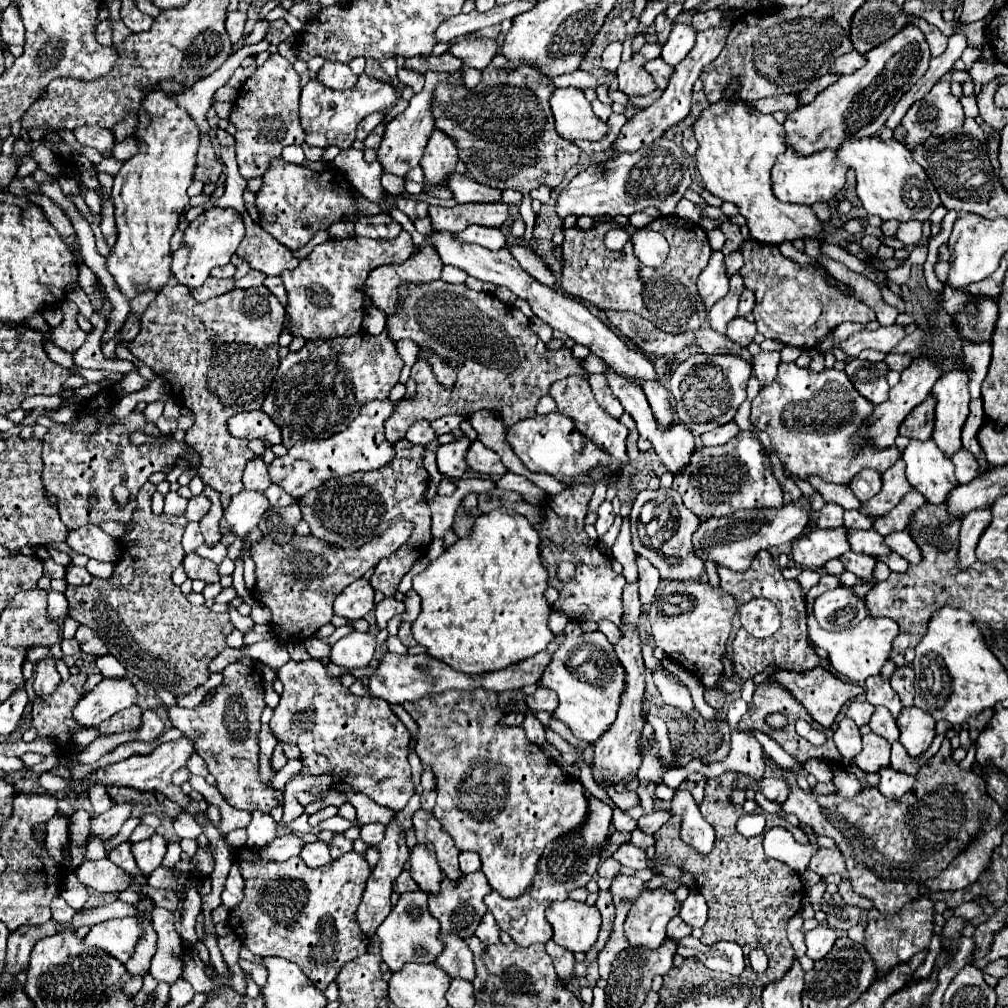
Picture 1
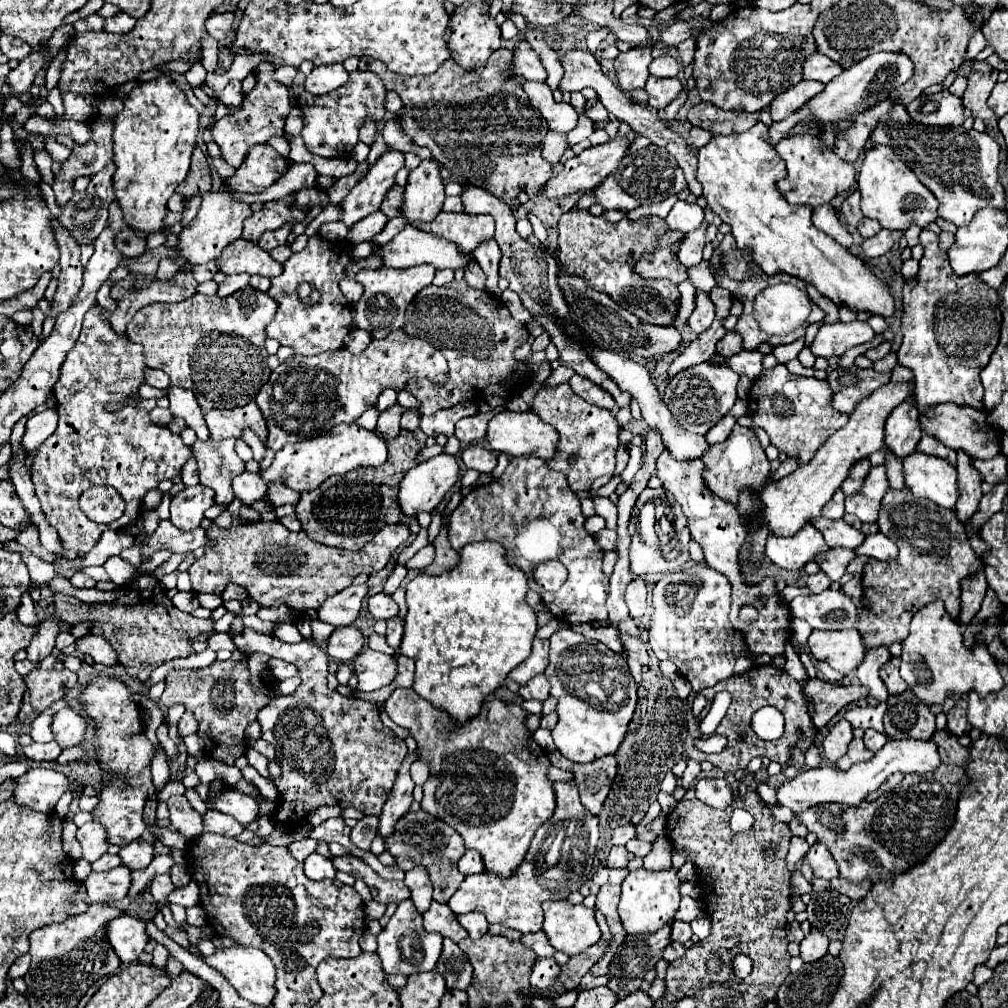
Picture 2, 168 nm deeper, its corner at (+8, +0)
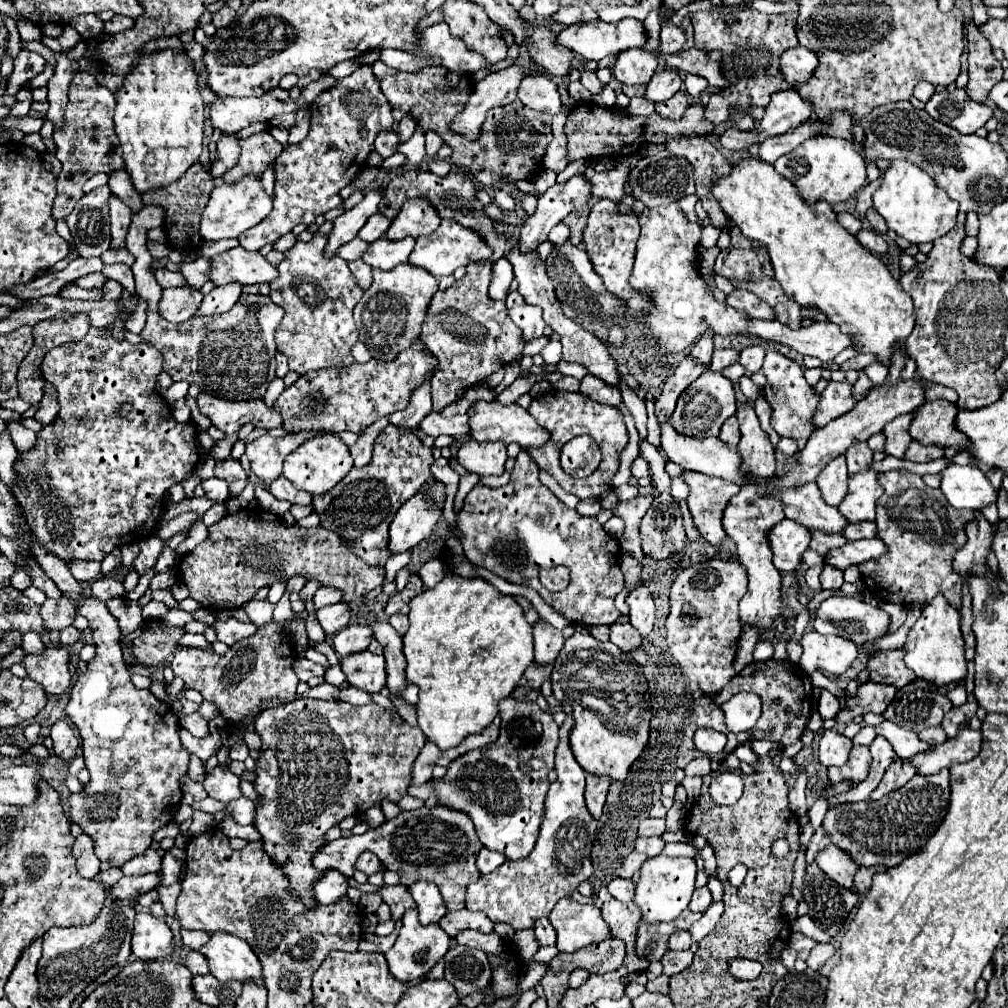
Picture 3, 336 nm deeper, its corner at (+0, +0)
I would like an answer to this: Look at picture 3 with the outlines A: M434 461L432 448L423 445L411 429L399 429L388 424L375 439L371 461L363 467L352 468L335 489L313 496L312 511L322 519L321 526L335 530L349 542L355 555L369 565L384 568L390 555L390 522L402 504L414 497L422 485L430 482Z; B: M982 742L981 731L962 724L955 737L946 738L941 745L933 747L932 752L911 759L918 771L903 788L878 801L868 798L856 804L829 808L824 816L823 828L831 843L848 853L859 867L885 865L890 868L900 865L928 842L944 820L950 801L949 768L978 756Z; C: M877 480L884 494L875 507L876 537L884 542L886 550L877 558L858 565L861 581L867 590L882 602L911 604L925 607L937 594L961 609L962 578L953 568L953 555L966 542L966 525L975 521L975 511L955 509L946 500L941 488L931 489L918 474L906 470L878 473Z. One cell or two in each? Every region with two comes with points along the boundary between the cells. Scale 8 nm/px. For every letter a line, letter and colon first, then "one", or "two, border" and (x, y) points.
A: one
B: two, border (948, 769), (941, 768), (931, 774), (917, 774)
C: one

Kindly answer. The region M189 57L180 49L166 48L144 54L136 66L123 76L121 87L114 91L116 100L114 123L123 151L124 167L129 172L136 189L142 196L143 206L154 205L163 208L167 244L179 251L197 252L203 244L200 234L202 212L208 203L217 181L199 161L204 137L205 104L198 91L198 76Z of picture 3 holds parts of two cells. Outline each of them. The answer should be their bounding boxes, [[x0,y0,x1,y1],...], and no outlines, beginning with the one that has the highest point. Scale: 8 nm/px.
[[114,48,205,194],[141,162,217,255]]

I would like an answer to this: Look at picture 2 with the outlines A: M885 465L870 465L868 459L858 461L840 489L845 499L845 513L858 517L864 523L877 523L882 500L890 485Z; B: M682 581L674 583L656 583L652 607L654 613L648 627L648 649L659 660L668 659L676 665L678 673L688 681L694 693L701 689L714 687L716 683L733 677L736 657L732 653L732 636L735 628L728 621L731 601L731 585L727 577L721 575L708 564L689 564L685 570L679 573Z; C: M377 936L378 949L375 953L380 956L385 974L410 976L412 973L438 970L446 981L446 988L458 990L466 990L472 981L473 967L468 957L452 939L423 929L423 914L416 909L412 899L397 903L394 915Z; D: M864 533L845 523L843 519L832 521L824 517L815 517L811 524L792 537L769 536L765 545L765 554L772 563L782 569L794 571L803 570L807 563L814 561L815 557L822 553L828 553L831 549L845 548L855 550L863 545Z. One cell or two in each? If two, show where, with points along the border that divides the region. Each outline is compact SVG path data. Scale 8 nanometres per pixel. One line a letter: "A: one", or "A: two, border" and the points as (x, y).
A: two, border (872, 466), (863, 481), (862, 487), (857, 492), (846, 496)
B: one
C: two, border (443, 938), (440, 954), (436, 969)
D: two, border (811, 524), (819, 530), (825, 542), (831, 547)

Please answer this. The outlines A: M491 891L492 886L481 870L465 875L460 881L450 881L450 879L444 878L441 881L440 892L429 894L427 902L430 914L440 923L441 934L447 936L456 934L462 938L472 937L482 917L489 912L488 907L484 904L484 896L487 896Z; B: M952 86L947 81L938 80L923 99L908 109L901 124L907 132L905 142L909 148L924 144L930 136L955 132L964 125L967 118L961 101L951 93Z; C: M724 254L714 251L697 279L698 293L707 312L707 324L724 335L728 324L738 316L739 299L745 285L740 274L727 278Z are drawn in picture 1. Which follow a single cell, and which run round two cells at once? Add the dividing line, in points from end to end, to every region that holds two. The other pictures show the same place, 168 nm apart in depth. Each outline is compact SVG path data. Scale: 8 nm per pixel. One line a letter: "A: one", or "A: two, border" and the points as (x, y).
A: one
B: one
C: two, border (729, 278), (726, 294), (707, 312)

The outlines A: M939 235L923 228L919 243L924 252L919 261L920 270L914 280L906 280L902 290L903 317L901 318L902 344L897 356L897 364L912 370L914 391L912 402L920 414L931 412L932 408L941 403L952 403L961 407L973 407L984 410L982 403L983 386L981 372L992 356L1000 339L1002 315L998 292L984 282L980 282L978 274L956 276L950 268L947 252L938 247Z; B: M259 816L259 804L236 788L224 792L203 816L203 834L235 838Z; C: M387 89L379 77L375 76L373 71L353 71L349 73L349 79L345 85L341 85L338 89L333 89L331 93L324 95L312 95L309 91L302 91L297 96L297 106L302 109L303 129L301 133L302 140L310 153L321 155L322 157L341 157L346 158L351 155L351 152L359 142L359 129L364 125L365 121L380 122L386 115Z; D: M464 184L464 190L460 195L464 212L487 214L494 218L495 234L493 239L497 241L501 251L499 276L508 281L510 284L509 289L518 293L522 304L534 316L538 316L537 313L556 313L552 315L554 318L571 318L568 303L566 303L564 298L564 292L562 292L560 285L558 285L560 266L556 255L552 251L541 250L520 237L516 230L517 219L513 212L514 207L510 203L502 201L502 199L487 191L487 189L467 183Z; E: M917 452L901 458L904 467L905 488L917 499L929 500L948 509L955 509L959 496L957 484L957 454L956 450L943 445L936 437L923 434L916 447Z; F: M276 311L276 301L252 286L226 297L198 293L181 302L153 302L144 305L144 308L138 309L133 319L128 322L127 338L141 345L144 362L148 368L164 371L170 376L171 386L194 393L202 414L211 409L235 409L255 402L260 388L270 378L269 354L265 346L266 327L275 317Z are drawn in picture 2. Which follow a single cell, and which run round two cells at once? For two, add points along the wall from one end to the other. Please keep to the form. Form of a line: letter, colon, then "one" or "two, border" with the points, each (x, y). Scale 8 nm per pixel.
A: one
B: two, border (213, 805), (221, 812), (233, 816), (245, 827)
C: one
D: one
E: two, border (917, 452), (939, 456), (954, 465)
F: one

